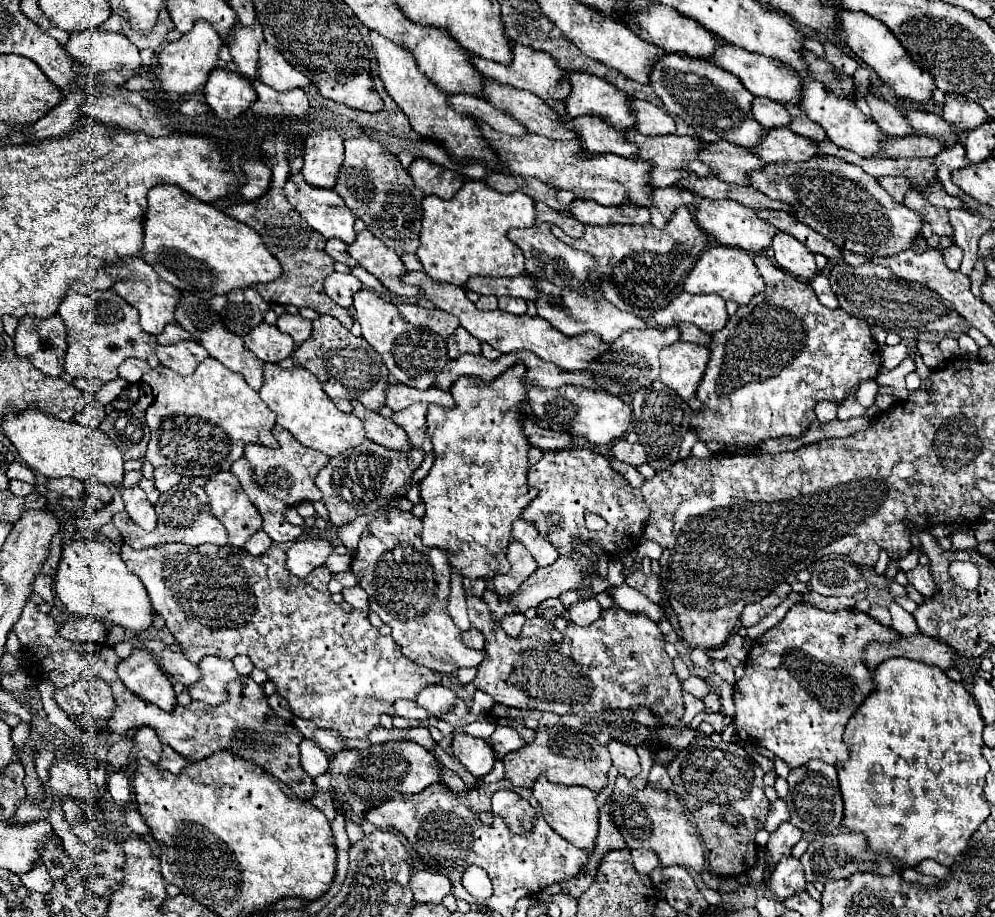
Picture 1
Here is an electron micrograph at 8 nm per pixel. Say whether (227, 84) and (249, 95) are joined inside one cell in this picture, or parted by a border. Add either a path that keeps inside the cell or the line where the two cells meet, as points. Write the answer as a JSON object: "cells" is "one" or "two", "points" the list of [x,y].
{"cells":"one","points":[[246,90]]}

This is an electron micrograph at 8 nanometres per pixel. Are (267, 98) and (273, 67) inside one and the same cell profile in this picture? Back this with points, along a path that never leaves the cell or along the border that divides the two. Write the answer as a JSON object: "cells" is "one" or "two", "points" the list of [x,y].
{"cells":"two","points":[[258,79],[262,81],[262,83],[268,85],[268,87],[275,89],[276,91],[284,92],[289,91],[290,89],[297,88],[305,90]]}

